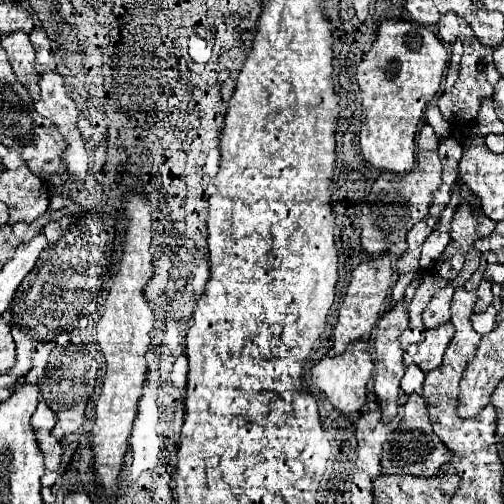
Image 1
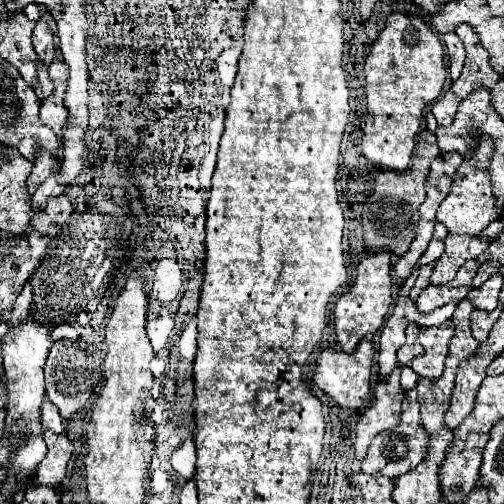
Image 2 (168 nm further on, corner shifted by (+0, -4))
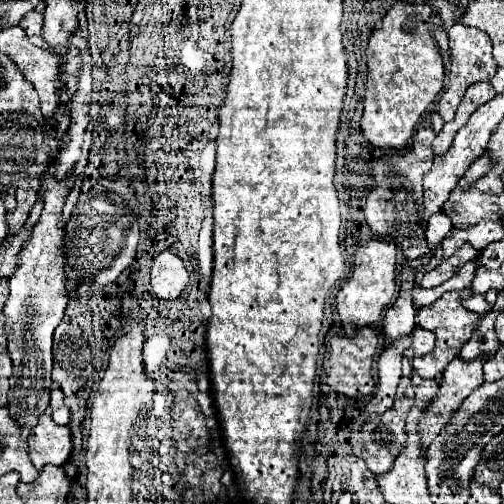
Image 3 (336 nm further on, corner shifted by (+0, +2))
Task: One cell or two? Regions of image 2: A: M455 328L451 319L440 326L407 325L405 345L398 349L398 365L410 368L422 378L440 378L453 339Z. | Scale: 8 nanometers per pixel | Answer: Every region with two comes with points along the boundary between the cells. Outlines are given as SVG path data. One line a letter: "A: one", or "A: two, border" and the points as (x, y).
A: two, border (419, 326), (417, 339), (423, 350), (409, 362), (410, 364)

